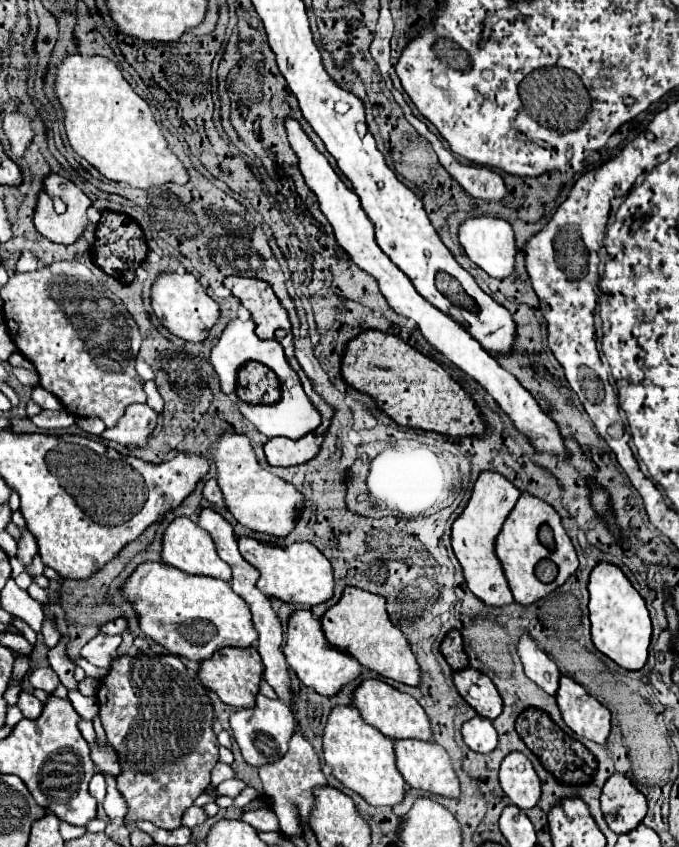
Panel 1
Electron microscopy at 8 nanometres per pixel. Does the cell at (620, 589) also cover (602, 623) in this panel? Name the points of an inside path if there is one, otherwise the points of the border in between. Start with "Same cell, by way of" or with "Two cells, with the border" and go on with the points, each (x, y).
Same cell, by way of (613, 608)

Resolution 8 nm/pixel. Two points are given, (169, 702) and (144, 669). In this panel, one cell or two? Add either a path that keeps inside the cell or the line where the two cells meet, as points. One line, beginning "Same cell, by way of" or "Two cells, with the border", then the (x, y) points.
Same cell, by way of (158, 683)

